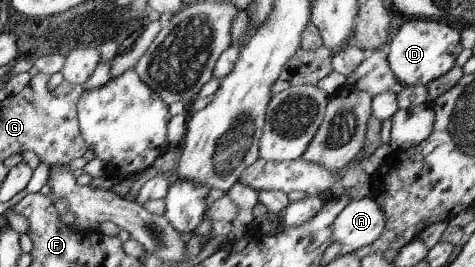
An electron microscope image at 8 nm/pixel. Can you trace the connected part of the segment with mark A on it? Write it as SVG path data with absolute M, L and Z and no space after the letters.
M373 195L360 200L352 200L335 216L331 224L332 242L338 243L345 251L367 247L377 241L385 227L382 211L373 201Z

